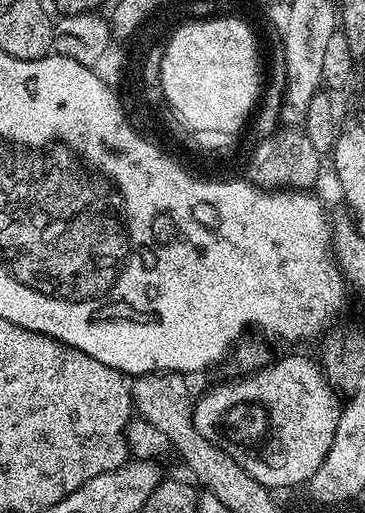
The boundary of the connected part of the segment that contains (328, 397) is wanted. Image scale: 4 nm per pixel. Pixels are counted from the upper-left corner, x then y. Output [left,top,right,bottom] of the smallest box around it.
[193,357,343,490]

